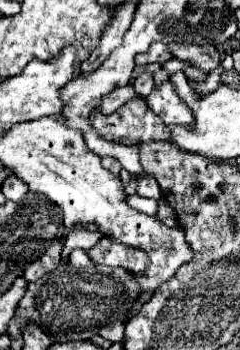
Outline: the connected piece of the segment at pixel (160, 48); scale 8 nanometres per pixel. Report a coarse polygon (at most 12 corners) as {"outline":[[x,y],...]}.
{"outline":[[153,43],[135,57],[137,65],[165,63],[171,55],[165,43]]}

